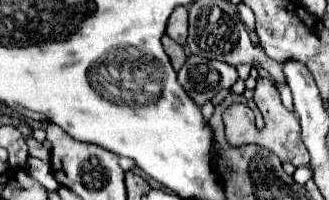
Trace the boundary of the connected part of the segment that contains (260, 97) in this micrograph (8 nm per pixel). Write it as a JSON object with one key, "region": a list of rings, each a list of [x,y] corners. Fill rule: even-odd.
{"region":[[[263,77],[257,79],[257,85],[255,85],[255,103],[257,103],[257,107],[259,107],[259,111],[263,113],[263,119],[265,119],[265,127],[259,131],[259,141],[257,143],[261,147],[269,149],[273,155],[277,155],[283,163],[289,161],[295,167],[307,165],[309,163],[309,151],[307,151],[307,147],[305,147],[305,143],[301,139],[299,119],[291,111],[287,111],[283,107],[283,103],[279,99],[279,91],[277,91],[277,87],[269,79],[263,79]]]}

